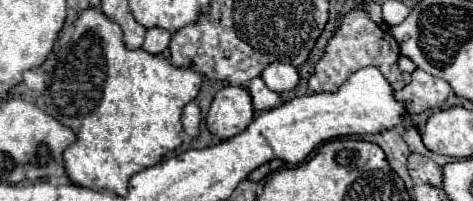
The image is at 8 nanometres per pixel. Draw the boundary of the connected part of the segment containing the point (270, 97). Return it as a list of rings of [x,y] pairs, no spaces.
[[[254,78],[250,80],[248,84],[248,92],[252,96],[252,106],[256,112],[262,112],[262,110],[270,110],[278,104],[282,104],[282,98],[278,92],[272,92],[270,88],[266,88],[266,84],[262,82],[262,78]]]

